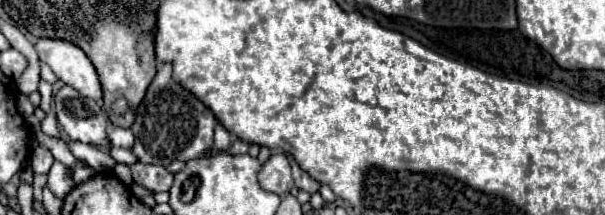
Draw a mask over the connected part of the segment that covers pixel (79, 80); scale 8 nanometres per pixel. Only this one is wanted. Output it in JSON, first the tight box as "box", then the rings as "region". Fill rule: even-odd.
{"box":[37,38,101,102],"region":[[[41,38],[37,44],[39,60],[49,64],[57,78],[61,78],[67,86],[75,88],[87,98],[101,102],[101,82],[97,78],[97,70],[93,68],[91,60],[85,56],[81,48],[75,44],[65,44],[65,40],[49,40]]]}

